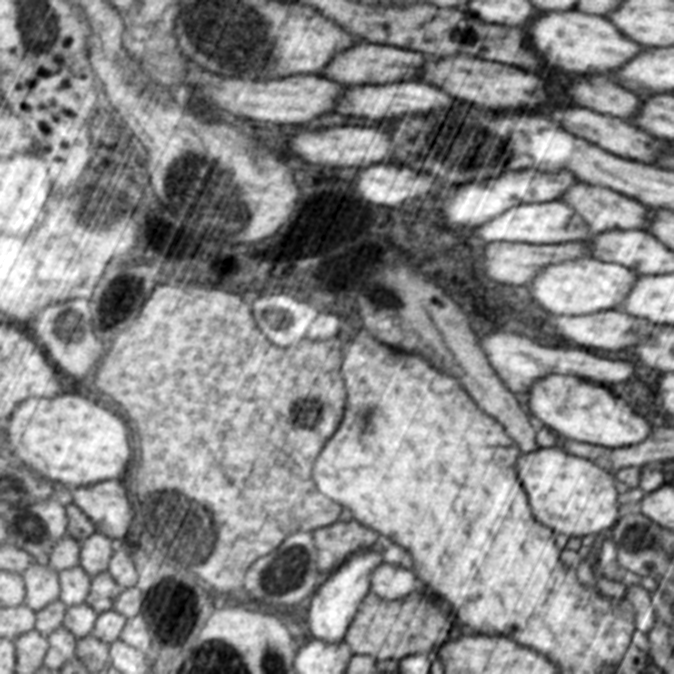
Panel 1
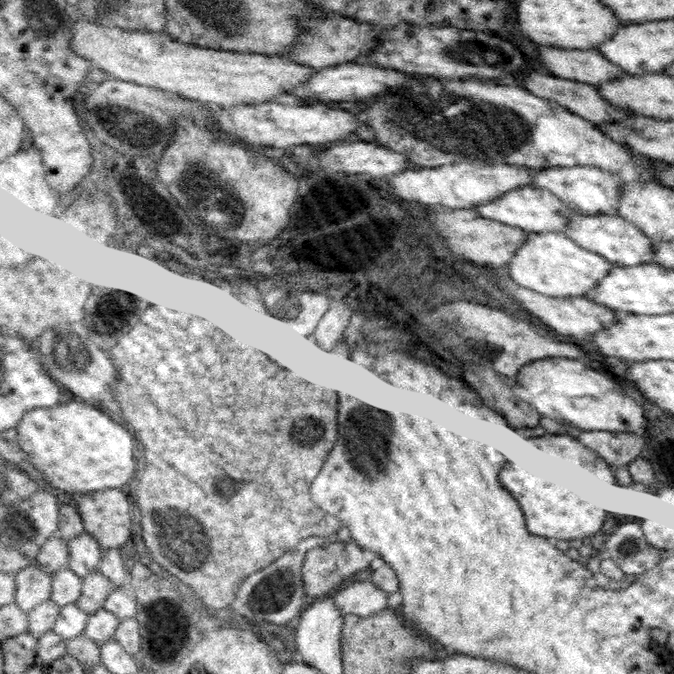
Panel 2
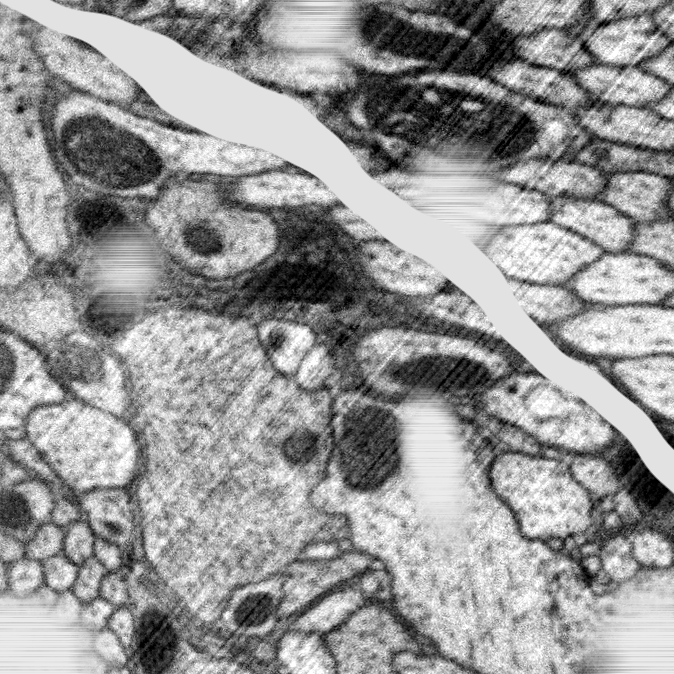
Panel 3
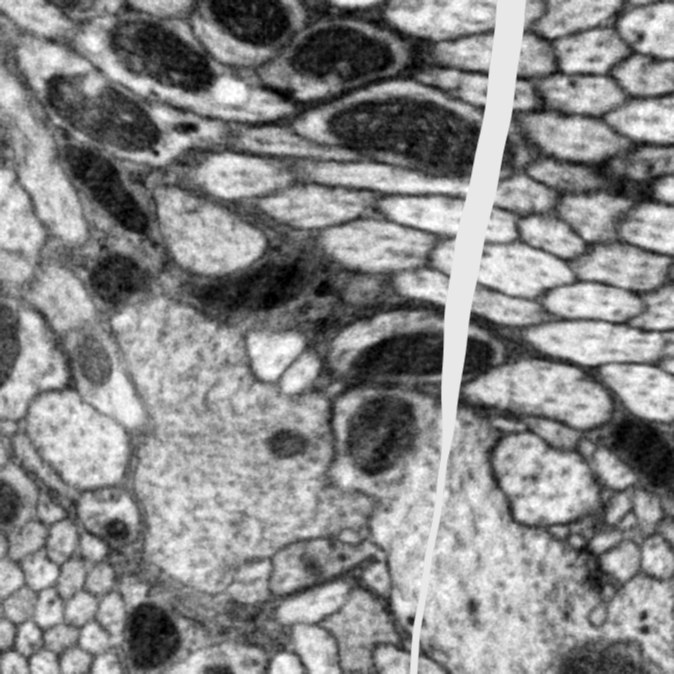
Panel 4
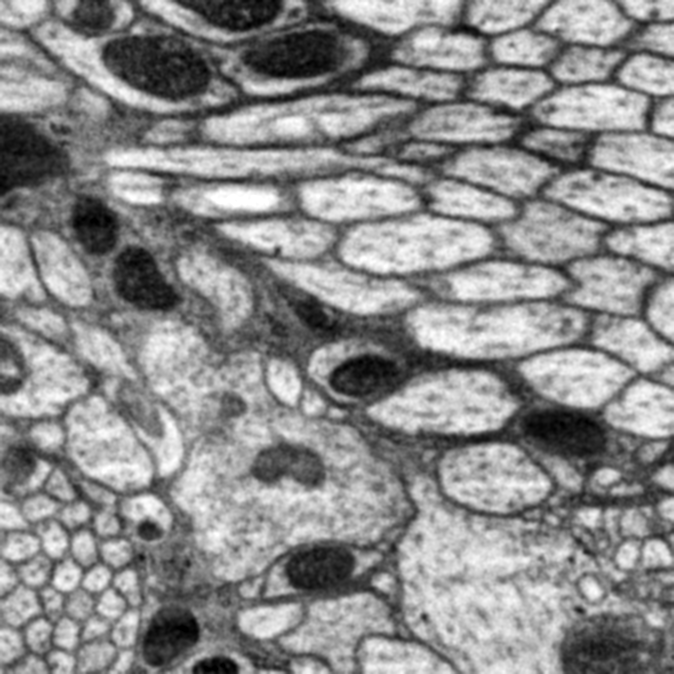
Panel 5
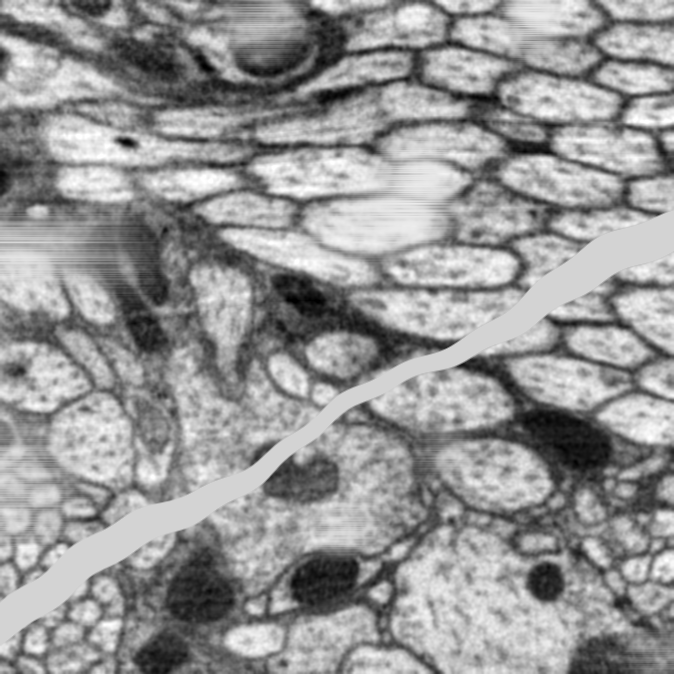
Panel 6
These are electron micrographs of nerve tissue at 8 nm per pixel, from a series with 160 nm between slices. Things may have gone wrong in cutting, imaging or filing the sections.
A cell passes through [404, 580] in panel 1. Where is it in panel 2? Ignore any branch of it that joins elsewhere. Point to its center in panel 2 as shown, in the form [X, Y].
[365, 599]

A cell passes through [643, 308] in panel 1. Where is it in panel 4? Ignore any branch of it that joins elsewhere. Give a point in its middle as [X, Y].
[586, 301]

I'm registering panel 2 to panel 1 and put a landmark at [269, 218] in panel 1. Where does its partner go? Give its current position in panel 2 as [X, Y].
[277, 201]

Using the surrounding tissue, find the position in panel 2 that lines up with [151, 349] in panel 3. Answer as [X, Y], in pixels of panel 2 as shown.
[153, 351]

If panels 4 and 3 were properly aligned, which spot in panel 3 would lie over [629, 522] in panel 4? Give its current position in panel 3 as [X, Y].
[617, 529]

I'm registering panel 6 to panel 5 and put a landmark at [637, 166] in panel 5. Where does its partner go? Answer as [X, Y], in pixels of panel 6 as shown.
[630, 163]

